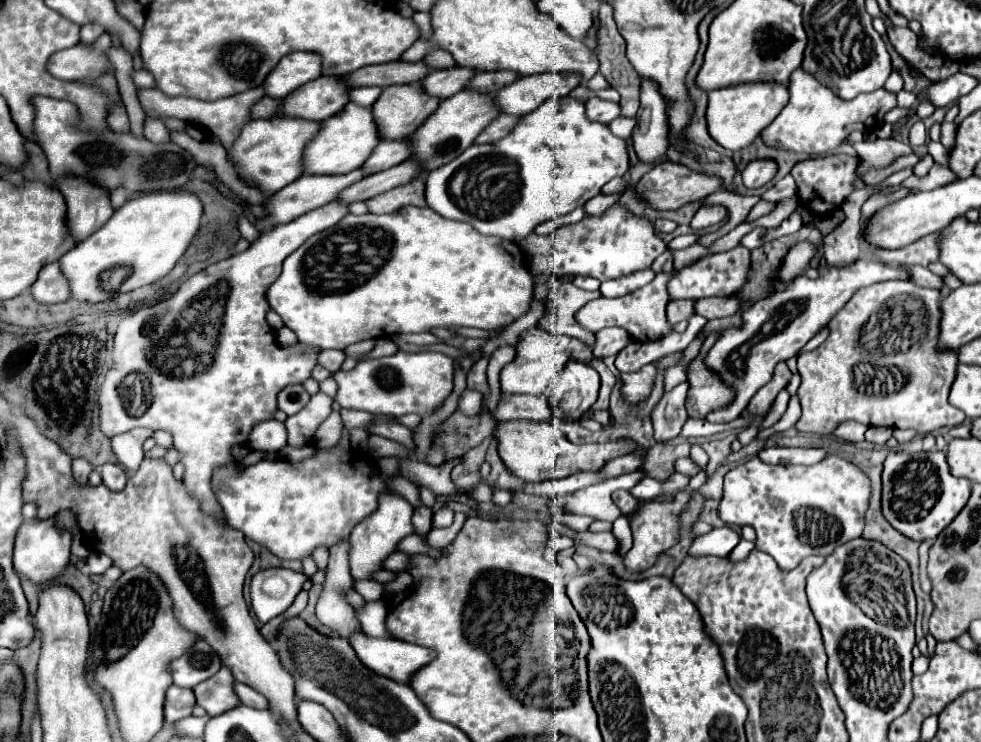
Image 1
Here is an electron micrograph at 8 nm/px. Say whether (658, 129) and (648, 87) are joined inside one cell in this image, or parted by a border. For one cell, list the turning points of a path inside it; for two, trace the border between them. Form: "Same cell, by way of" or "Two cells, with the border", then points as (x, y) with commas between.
Same cell, by way of (658, 119)

